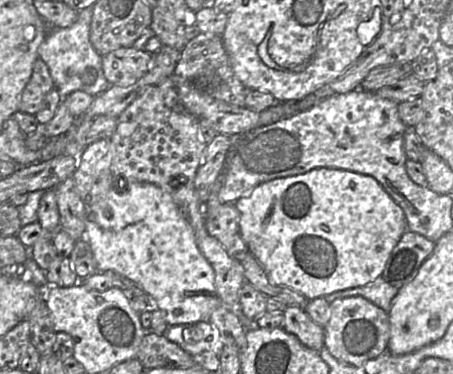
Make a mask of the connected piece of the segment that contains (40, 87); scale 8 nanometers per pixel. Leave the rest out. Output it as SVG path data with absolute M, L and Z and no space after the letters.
M39 57L34 62L33 72L20 97L19 110L23 113L35 115L46 94L54 88L47 64Z

